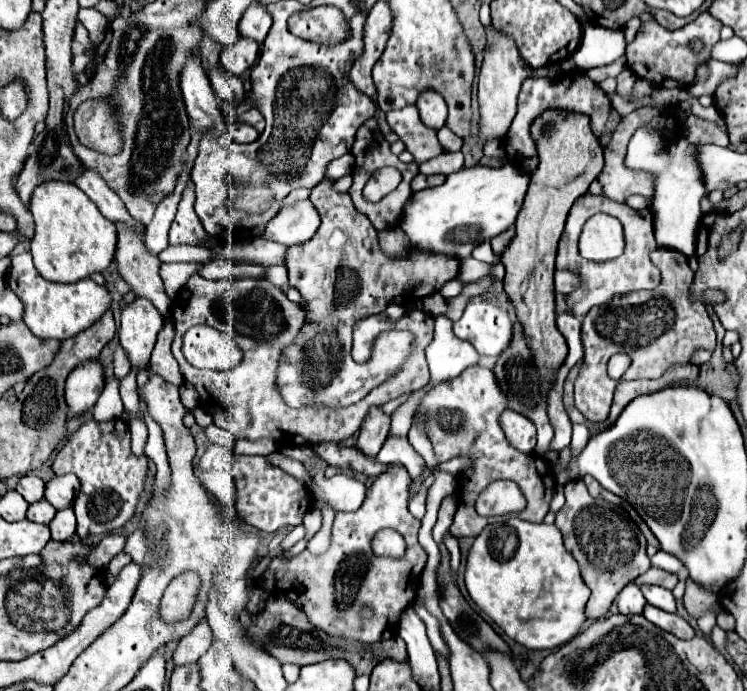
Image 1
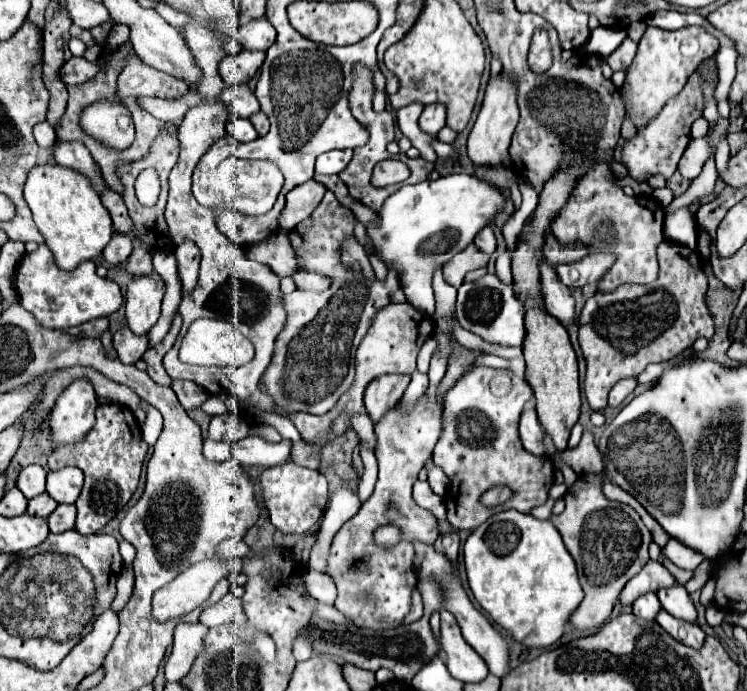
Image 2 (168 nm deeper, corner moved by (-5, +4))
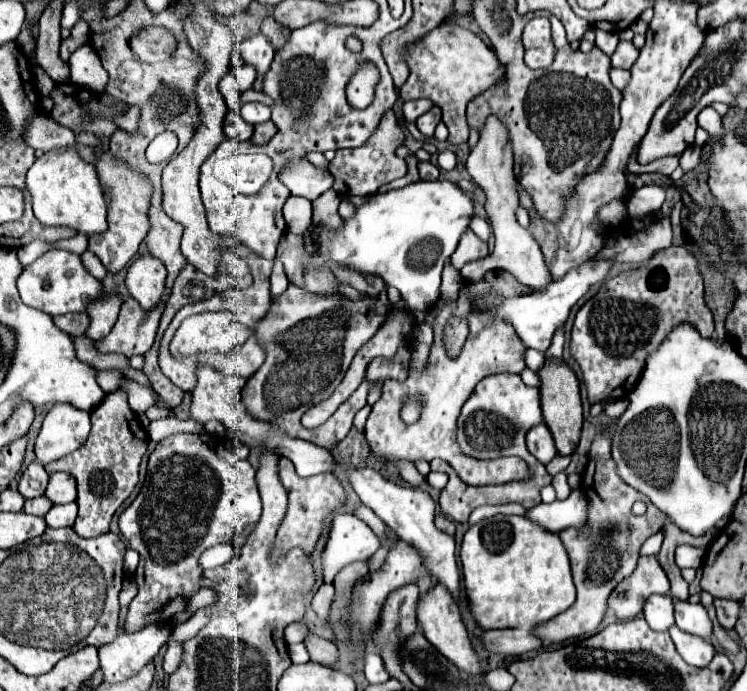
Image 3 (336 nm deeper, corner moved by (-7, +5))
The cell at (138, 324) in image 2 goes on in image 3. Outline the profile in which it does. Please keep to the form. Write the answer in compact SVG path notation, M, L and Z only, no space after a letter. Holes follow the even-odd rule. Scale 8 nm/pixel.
M141 255L129 267L125 283L127 283L131 297L137 299L145 311L149 311L161 299L161 293L165 287L165 277L167 277L165 265L157 257Z

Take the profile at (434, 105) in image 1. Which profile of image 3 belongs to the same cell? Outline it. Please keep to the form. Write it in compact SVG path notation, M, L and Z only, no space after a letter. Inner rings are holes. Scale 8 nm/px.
M433 107L425 115L421 115L415 123L417 123L417 129L421 131L421 135L433 137L433 131L435 131L435 127L437 127L439 121L441 121L441 109L439 107Z

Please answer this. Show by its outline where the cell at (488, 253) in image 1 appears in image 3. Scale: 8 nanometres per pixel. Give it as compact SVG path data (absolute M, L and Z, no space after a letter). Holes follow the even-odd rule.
M473 215L473 219L471 219L469 227L471 227L471 229L473 229L473 233L475 233L479 239L483 239L483 241L487 241L487 239L489 239L489 235L491 235L491 227L489 227L489 223L487 223L485 219L477 217L477 215Z

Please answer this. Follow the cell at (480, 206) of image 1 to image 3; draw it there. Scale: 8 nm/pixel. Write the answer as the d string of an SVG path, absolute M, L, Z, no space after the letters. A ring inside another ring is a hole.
M417 181L401 189L387 193L375 193L361 207L355 209L351 219L343 219L341 227L327 229L321 225L309 225L303 233L303 251L315 269L333 261L351 271L379 275L389 287L399 289L401 297L409 303L409 309L427 311L439 299L441 271L447 257L453 255L461 233L469 227L473 217L473 201L451 181Z

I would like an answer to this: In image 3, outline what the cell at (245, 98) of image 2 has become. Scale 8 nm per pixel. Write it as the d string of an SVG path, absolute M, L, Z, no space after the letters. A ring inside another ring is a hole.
M245 103L241 107L241 115L247 123L259 125L259 123L265 123L271 119L271 109L267 105L261 105L261 103Z

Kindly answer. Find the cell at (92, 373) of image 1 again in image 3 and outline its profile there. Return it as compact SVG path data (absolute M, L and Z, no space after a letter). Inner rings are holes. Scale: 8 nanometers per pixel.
M53 405L43 419L43 427L35 441L35 455L41 465L49 465L77 447L81 447L91 431L89 413L73 405Z

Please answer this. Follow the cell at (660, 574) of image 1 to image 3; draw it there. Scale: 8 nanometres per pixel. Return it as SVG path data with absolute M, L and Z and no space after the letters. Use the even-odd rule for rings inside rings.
M655 555L639 557L635 571L625 577L609 595L607 605L613 609L615 617L621 621L629 621L643 611L649 595L669 593L669 579L661 569Z

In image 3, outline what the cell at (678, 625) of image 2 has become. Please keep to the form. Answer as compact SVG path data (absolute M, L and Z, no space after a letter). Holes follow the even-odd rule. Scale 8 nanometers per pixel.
M677 625L671 627L669 633L671 633L671 639L673 639L673 643L685 663L689 663L693 667L707 667L711 663L715 649L709 641L695 637L695 635L687 635L687 633L679 631Z

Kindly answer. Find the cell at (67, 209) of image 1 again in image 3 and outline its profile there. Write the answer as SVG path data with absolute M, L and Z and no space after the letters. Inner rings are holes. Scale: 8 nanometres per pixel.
M77 147L43 153L27 171L27 189L33 197L35 217L43 225L67 225L85 235L107 229L107 203L95 167L81 159Z

